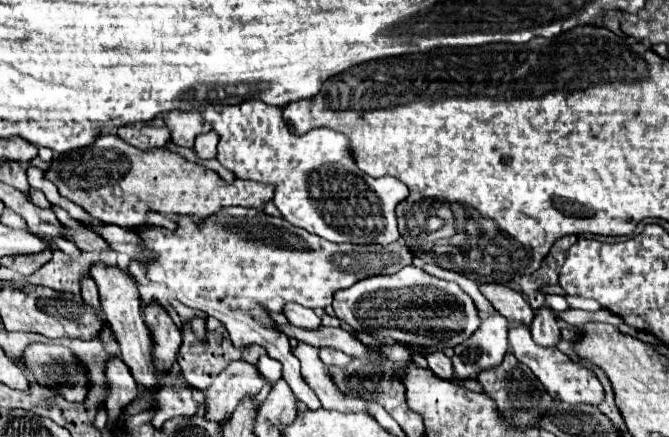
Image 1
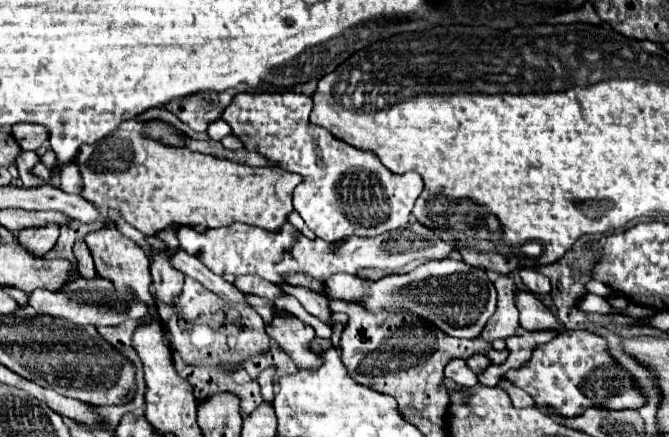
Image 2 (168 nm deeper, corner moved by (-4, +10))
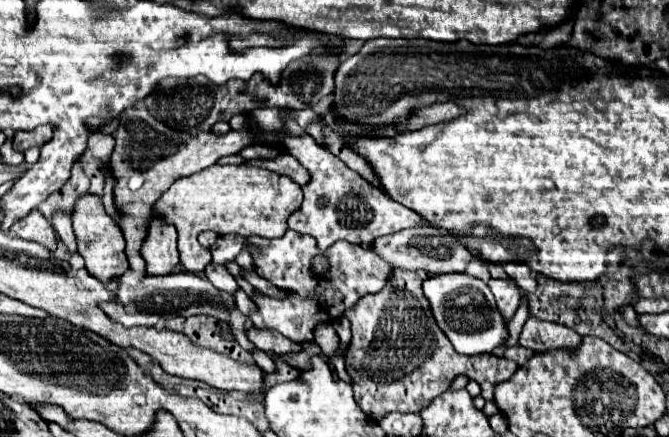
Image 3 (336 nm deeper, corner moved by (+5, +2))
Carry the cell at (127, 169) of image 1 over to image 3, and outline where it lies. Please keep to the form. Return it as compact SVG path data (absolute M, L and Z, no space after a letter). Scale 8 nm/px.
M211 165L175 181L155 203L153 211L177 227L181 265L191 273L201 273L211 261L209 251L197 241L201 231L215 231L217 235L237 233L243 237L259 235L267 239L283 237L289 229L289 213L295 213L301 207L301 201L301 185L285 175L251 165Z

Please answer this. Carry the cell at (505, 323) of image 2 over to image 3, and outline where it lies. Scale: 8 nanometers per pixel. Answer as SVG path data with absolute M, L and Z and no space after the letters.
M489 279L489 287L495 295L495 301L497 301L497 307L501 311L501 315L509 321L517 307L521 305L521 291L515 283L507 281L507 279Z

